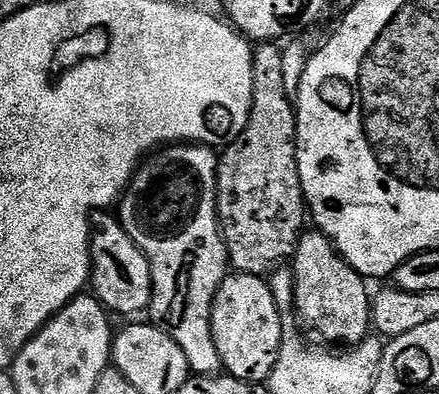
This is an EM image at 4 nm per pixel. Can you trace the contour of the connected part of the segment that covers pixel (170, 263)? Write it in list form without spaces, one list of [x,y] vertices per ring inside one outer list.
[[[182,142],[162,146],[141,161],[119,201],[121,225],[127,234],[131,234],[135,246],[143,250],[151,266],[153,297],[147,309],[148,319],[156,328],[163,330],[171,342],[179,345],[179,350],[183,350],[187,357],[190,373],[198,376],[212,376],[222,371],[219,350],[215,350],[215,338],[211,334],[211,310],[215,294],[231,265],[217,217],[218,159],[218,153],[204,144]]]

